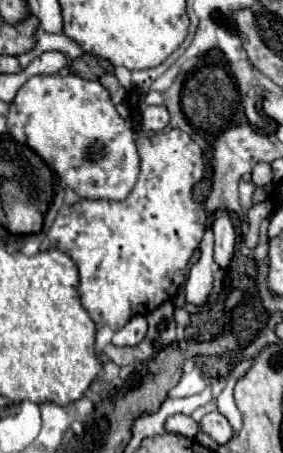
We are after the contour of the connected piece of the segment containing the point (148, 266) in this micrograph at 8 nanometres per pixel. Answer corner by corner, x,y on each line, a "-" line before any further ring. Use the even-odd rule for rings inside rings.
173,128
163,134
137,138
137,148
141,156
141,172
137,184
125,200
81,198
69,206
67,216
59,214
55,218
51,230
41,242
41,250
61,248
63,252
69,252
79,266
81,304
89,310
91,318
99,326
109,326
113,332
121,330
131,316
145,316
177,294
177,288
187,274
187,262
193,250
199,246
207,222
207,212
203,212
203,206
193,200
193,184
201,180
205,170
203,152
197,142
187,132

